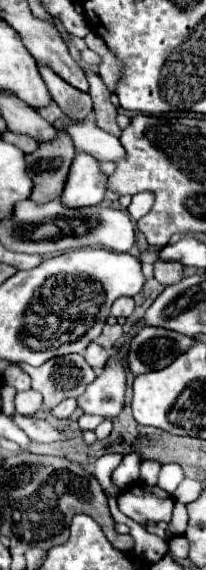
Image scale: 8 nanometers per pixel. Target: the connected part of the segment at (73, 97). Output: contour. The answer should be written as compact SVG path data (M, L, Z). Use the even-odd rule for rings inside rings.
M37 63L39 67L39 73L53 97L53 101L57 101L57 105L63 109L63 113L73 119L73 121L79 121L79 119L87 119L91 117L91 111L93 111L93 103L91 103L91 97L89 93L81 93L79 89L71 87L67 81L63 81L57 73L53 73L51 67L43 65L43 63Z

